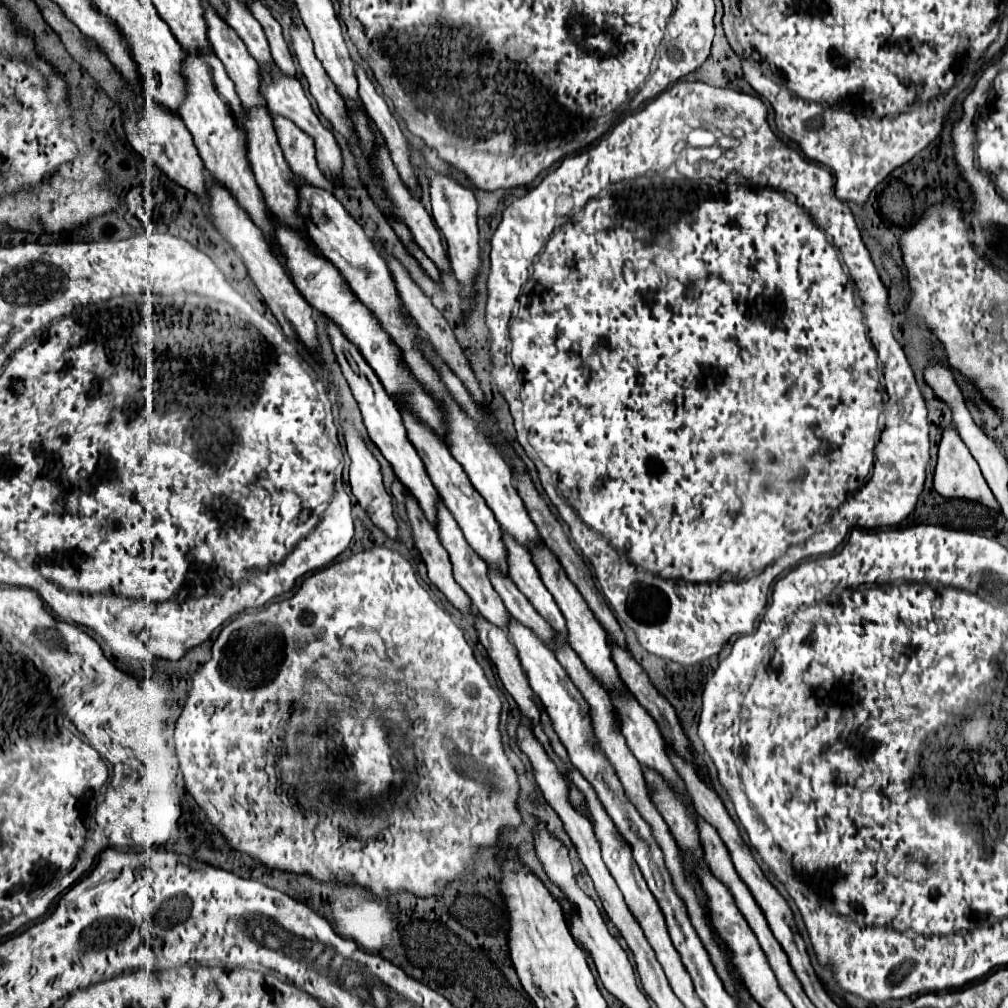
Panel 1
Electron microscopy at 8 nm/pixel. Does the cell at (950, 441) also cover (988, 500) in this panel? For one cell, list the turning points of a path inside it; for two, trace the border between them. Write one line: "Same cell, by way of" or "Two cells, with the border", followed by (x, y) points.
Same cell, by way of (962, 454)

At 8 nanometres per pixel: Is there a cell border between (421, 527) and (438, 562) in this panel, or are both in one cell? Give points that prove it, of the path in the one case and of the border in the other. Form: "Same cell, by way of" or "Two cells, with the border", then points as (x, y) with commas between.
Same cell, by way of (432, 544)

